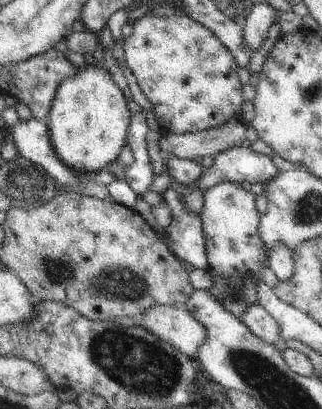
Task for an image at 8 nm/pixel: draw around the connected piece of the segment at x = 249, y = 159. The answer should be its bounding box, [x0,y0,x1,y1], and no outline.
[186,146,281,193]

